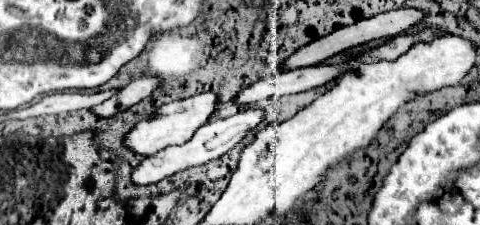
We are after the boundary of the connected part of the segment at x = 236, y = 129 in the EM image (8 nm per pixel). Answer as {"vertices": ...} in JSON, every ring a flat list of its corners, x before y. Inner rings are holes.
{"vertices":[[248,108,244,112,238,112,230,118,224,118,224,120,214,120,212,124,206,124,204,128,198,128,194,132,194,136,180,144,180,146,168,146,152,156,146,156,144,162,134,170,132,174,132,180,134,184,154,184,154,182,160,182,162,178,166,176,172,176,184,168,190,168,190,166,200,166,204,162,210,162,214,158,220,158,222,154,226,154,228,150,232,150,238,142,242,142,250,130,254,130,260,122,264,120,264,110,260,108]]}

